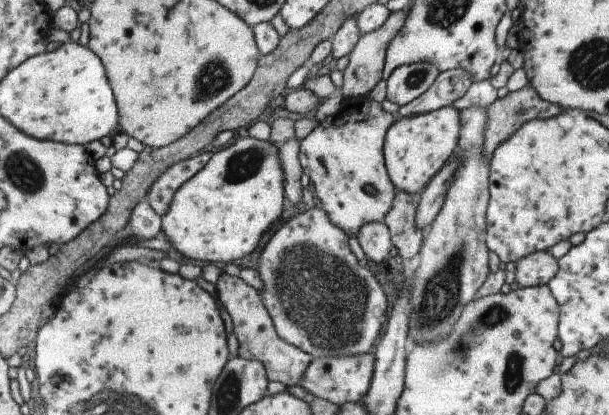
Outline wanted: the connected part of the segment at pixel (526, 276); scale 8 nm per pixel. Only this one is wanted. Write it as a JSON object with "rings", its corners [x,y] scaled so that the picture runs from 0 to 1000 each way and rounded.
{"rings":[[[880,602],[846,634],[844,677],[851,692],[898,687],[918,651],[915,627],[897,602]]]}

